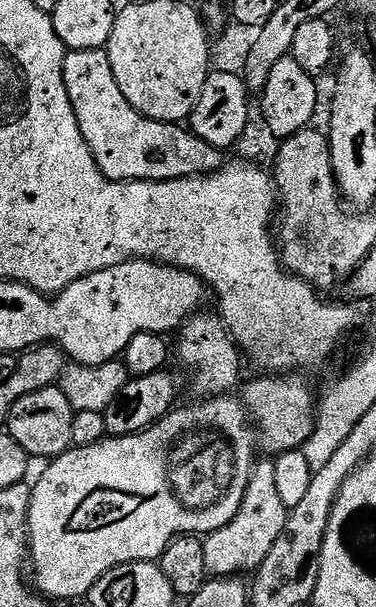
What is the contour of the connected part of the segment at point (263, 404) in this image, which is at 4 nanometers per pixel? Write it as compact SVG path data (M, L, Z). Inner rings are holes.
M292 373L287 377L260 377L253 383L245 382L244 395L252 402L252 419L260 426L260 439L265 452L279 453L303 448L314 430L314 395L303 379L303 374Z

